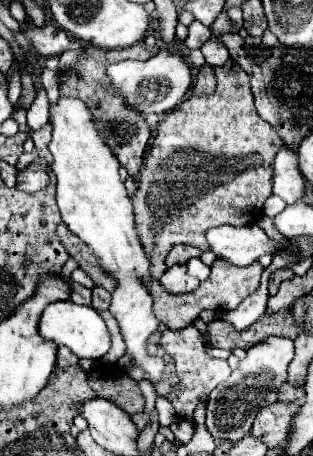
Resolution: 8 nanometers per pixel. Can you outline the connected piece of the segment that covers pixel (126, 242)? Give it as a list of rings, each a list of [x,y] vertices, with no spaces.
[[[59,98],[59,102],[51,106],[51,120],[51,170],[57,176],[57,204],[61,218],[67,228],[93,250],[99,266],[119,282],[117,290],[111,294],[109,312],[119,322],[127,352],[135,358],[135,366],[141,366],[151,382],[157,382],[165,364],[161,358],[151,358],[147,354],[147,340],[153,332],[157,332],[159,320],[151,310],[151,294],[147,288],[143,288],[141,282],[143,276],[149,276],[149,260],[135,232],[133,204],[119,178],[119,162],[115,160],[115,154],[105,144],[105,140],[99,136],[91,120],[91,112],[87,112],[87,106],[81,100]]]

